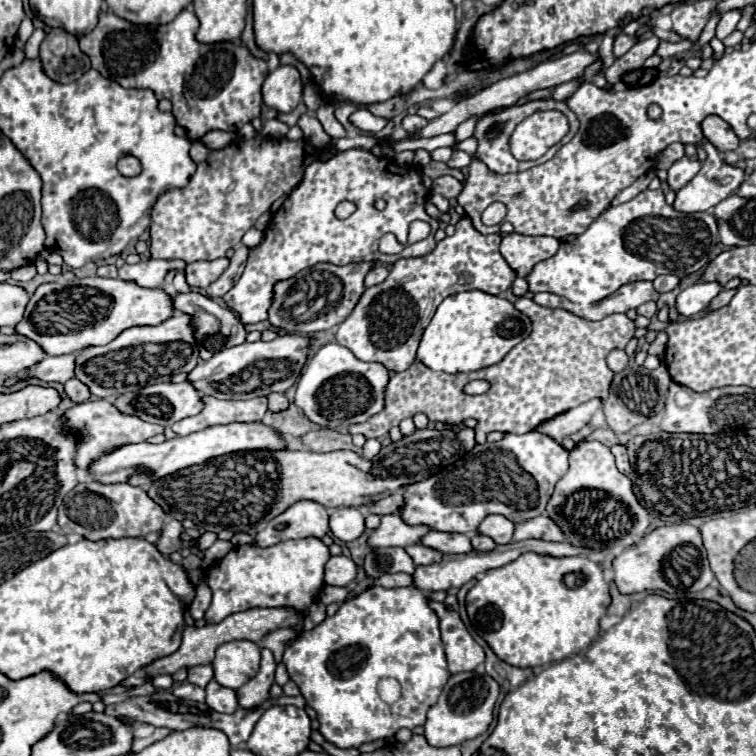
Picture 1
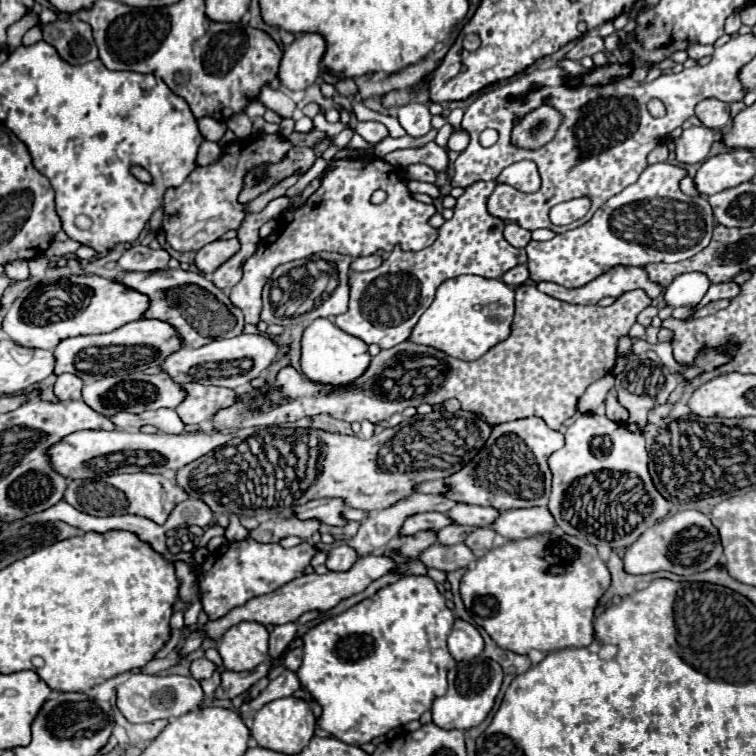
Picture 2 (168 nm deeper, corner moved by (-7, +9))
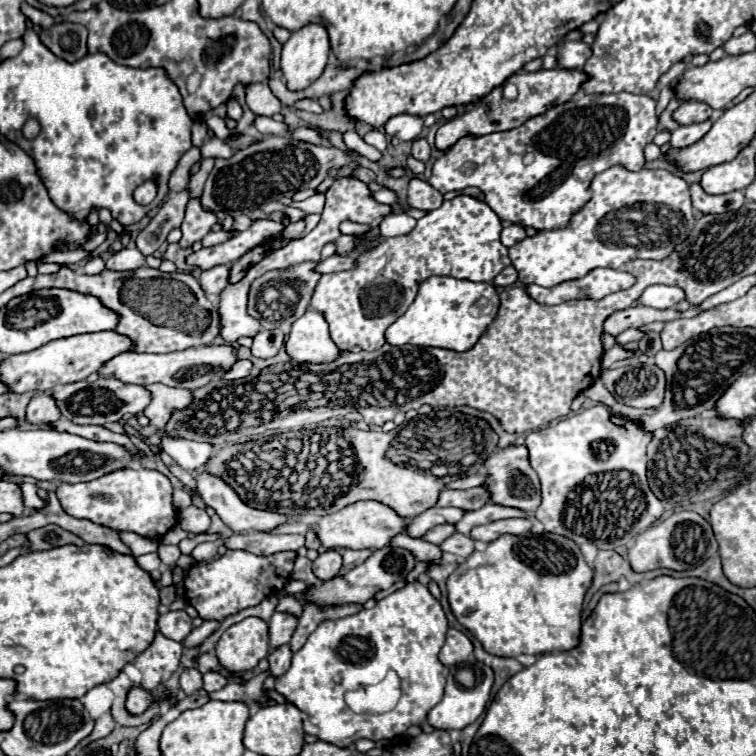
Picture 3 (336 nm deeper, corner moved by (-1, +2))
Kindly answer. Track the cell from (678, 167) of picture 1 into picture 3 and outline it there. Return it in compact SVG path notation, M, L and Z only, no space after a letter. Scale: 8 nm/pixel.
M706 120L706 122L700 122L700 124L690 124L690 126L680 126L678 130L672 132L672 140L670 140L670 146L676 148L676 150L682 150L682 148L688 148L692 144L696 144L710 128L712 128L714 120Z

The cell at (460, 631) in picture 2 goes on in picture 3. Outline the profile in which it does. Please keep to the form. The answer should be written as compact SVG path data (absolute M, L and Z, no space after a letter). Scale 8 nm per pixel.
M448 630L446 634L446 642L440 650L440 662L446 666L454 666L454 664L462 664L468 660L468 656L472 654L472 642L466 634L462 634L460 630Z

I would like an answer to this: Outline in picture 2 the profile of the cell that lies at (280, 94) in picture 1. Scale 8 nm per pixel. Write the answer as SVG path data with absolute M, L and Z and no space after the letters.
M300 33L300 35L296 35L294 43L290 47L286 47L282 63L280 63L278 77L280 77L282 85L288 87L290 91L308 89L316 81L316 77L320 75L320 61L324 57L324 51L326 51L326 41L320 33Z

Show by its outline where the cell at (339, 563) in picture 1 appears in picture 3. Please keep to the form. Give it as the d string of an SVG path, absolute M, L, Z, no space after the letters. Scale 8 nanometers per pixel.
M326 550L314 560L314 574L320 580L334 578L342 568L342 556L336 550Z

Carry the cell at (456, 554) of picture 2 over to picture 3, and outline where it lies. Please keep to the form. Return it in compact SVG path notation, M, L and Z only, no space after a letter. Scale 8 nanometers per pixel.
M398 534L390 542L390 546L412 550L412 554L416 554L416 562L426 562L432 566L440 566L444 562L444 552L440 550L440 546L424 542L420 538L408 538L408 534Z

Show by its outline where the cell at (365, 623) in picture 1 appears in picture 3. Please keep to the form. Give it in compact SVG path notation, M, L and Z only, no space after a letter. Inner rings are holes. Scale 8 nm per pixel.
M420 582L406 584L404 588L392 592L390 596L378 600L374 608L364 608L354 616L338 618L338 620L324 620L308 638L308 642L292 656L290 670L276 678L276 692L282 694L290 704L298 706L304 712L304 732L312 734L324 742L330 742L338 748L348 748L354 742L368 738L372 742L378 742L382 738L394 738L402 734L410 726L418 726L426 720L426 714L436 702L440 702L444 694L446 674L448 668L438 660L438 652L444 644L446 632L448 632L448 620L438 600L428 592L426 586ZM388 670L394 670L402 680L402 698L400 702L386 714L378 716L364 716L352 712L346 702L344 694L350 690L358 690L366 684L380 682Z

